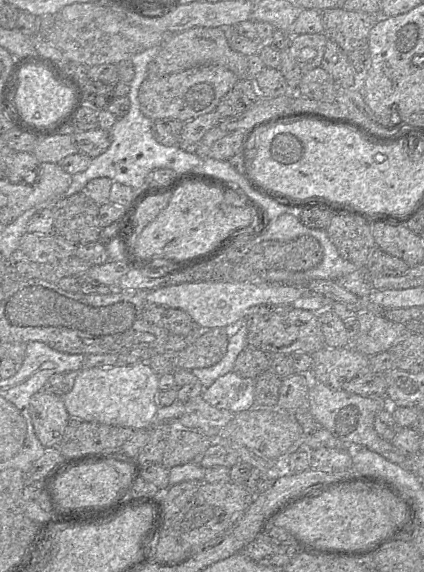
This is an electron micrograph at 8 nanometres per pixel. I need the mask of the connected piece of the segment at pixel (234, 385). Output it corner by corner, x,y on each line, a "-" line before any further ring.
231,371
205,388
202,397
222,411
247,411
255,406
255,379
240,377

